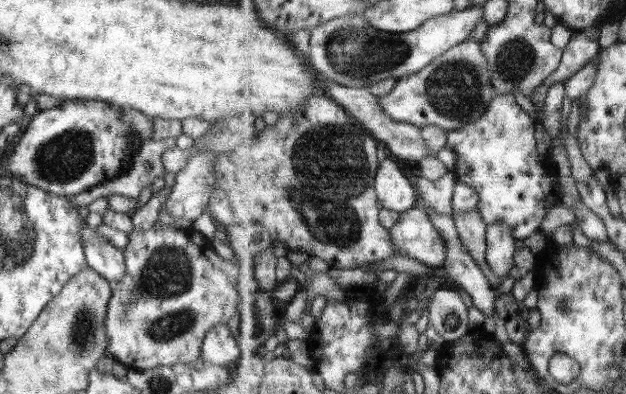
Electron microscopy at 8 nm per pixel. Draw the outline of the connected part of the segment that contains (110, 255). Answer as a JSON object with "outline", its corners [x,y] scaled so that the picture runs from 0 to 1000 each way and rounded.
{"outline":[[[133,571],[128,609],[134,612],[134,642],[141,678],[173,706],[182,721],[201,693],[200,650],[195,635],[185,632],[166,609],[153,584]]]}

